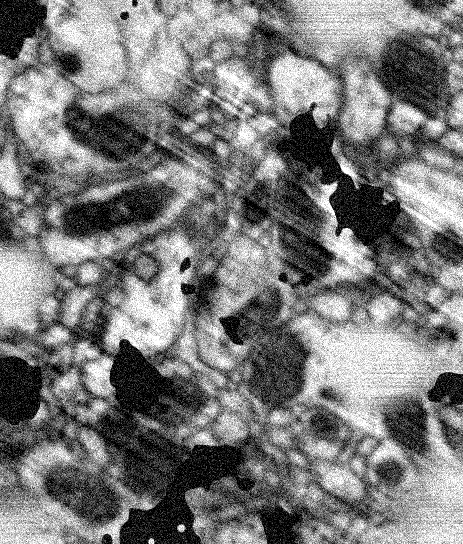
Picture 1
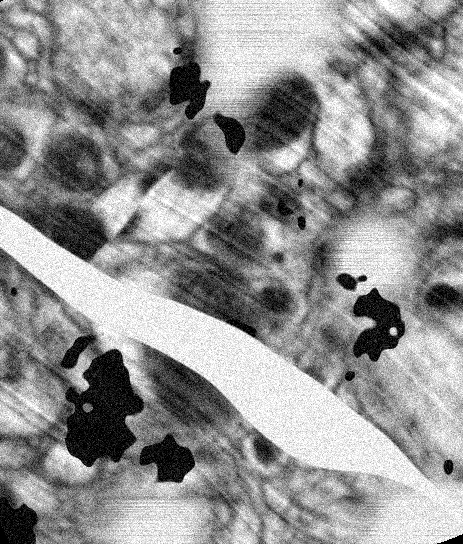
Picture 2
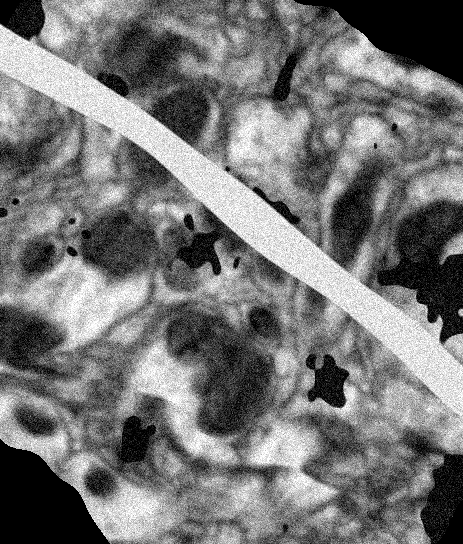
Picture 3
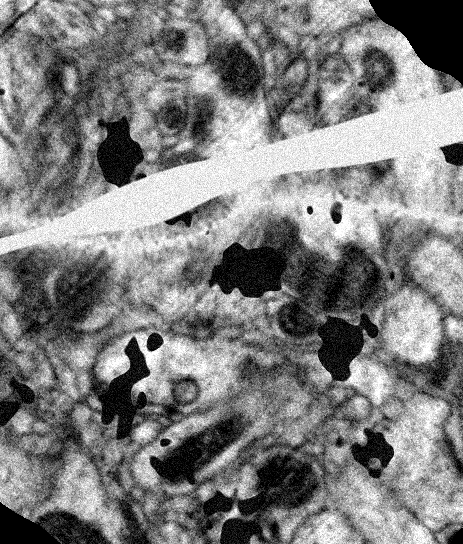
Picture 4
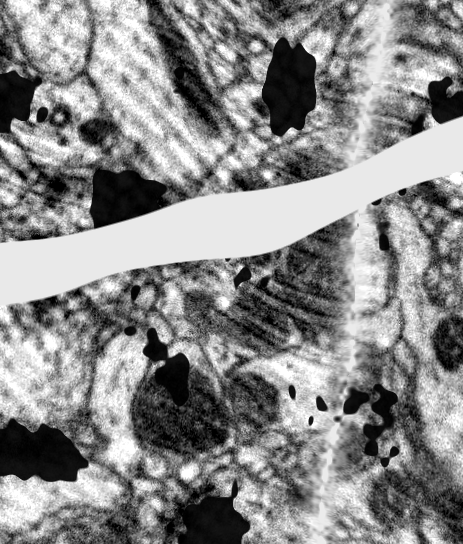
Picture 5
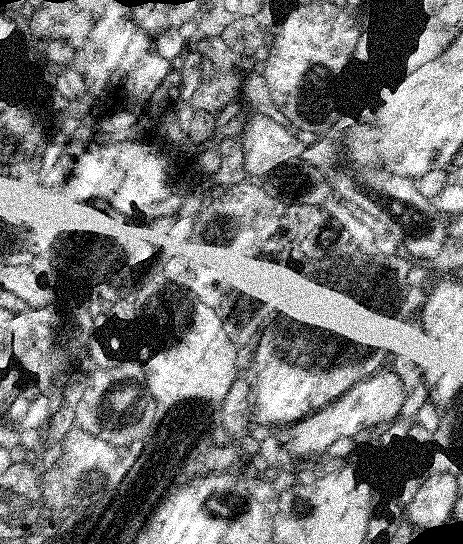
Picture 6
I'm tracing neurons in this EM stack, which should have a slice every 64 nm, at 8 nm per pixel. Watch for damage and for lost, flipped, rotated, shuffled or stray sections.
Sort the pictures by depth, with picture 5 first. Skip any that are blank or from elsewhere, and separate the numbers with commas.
5, 2, 6, 3, 1, 4

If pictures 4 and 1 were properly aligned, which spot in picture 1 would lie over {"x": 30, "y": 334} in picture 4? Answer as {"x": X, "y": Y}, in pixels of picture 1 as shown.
{"x": 95, "y": 417}

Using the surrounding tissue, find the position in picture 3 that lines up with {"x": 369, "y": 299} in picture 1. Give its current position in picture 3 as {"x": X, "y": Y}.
{"x": 111, "y": 366}

